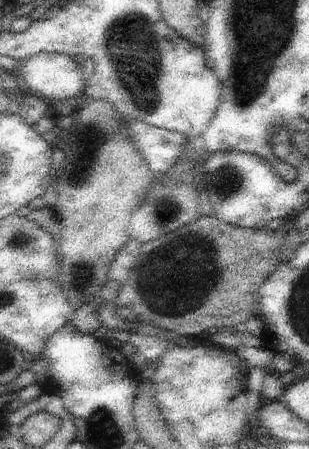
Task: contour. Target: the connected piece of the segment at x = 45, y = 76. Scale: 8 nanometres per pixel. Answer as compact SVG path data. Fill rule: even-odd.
M35 54L19 62L19 80L25 82L29 96L47 100L77 98L83 94L85 82L83 68L67 54Z

